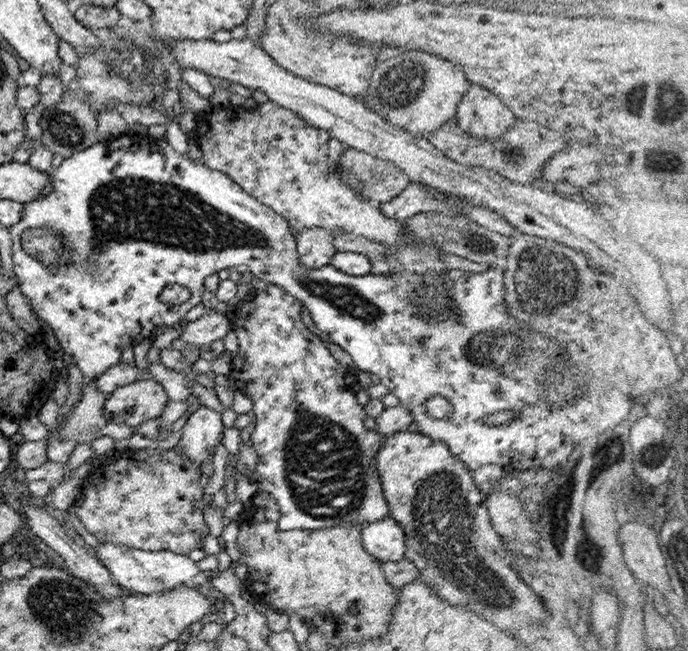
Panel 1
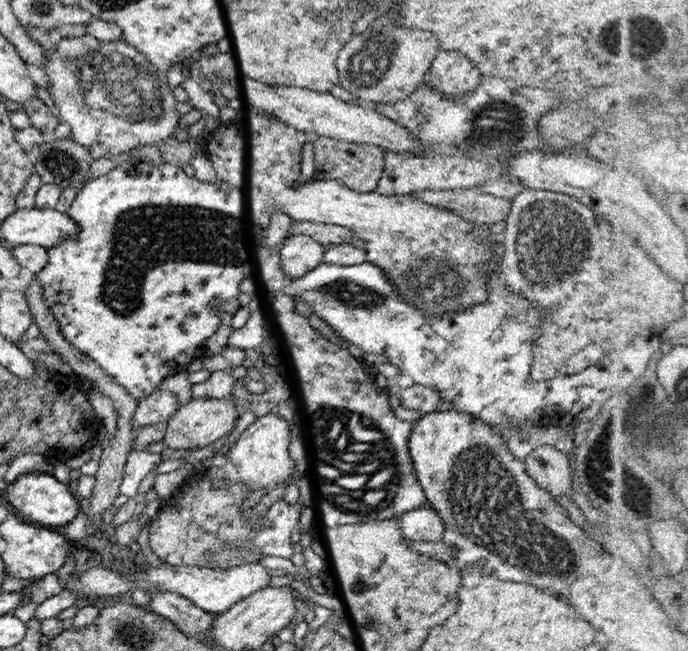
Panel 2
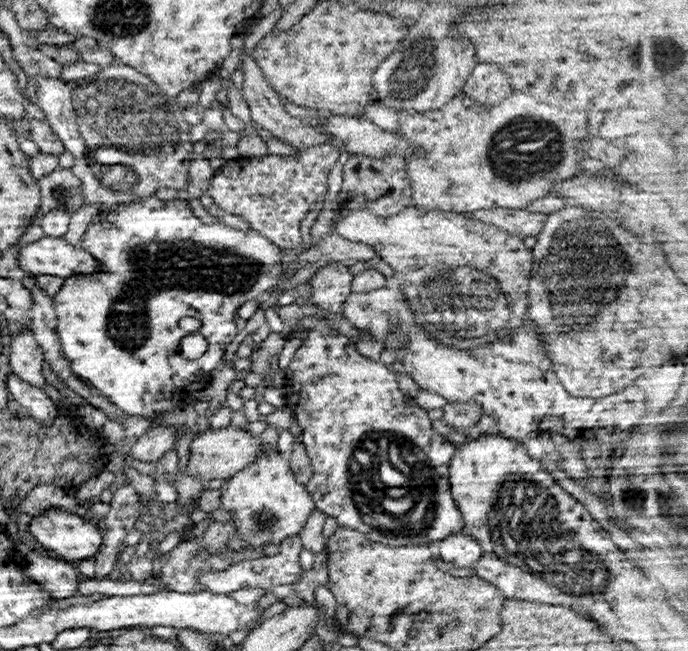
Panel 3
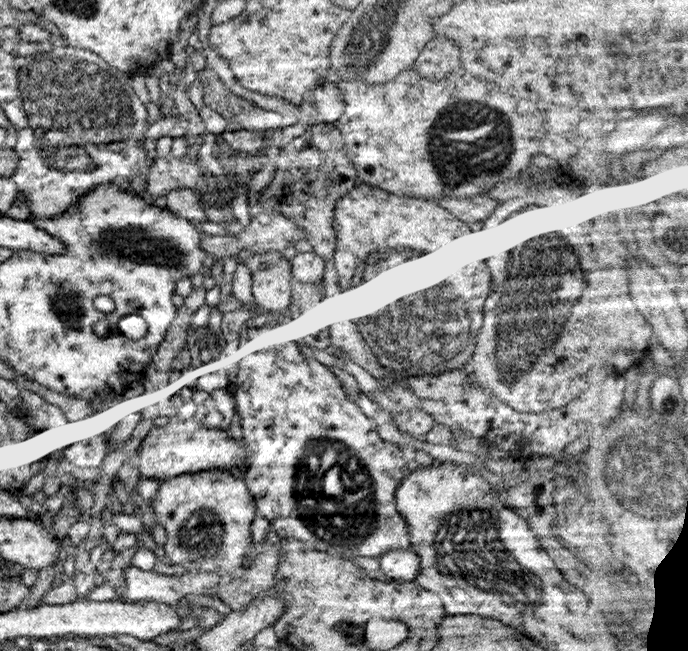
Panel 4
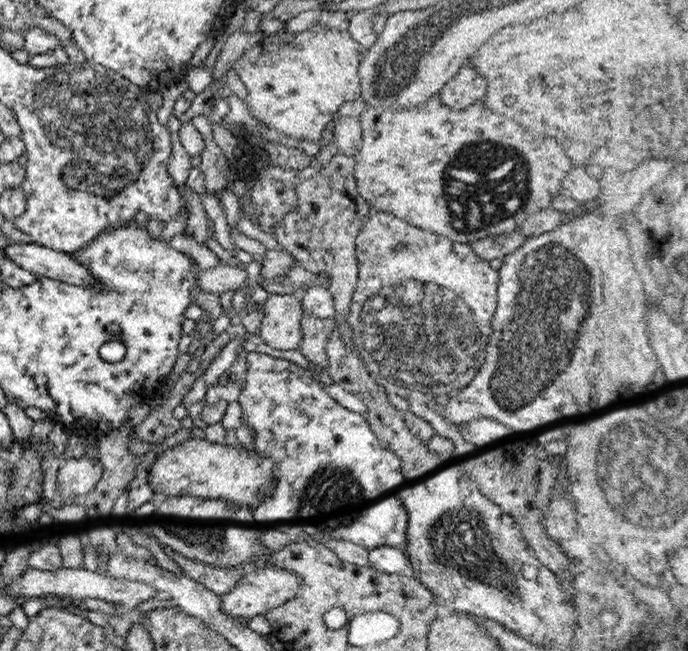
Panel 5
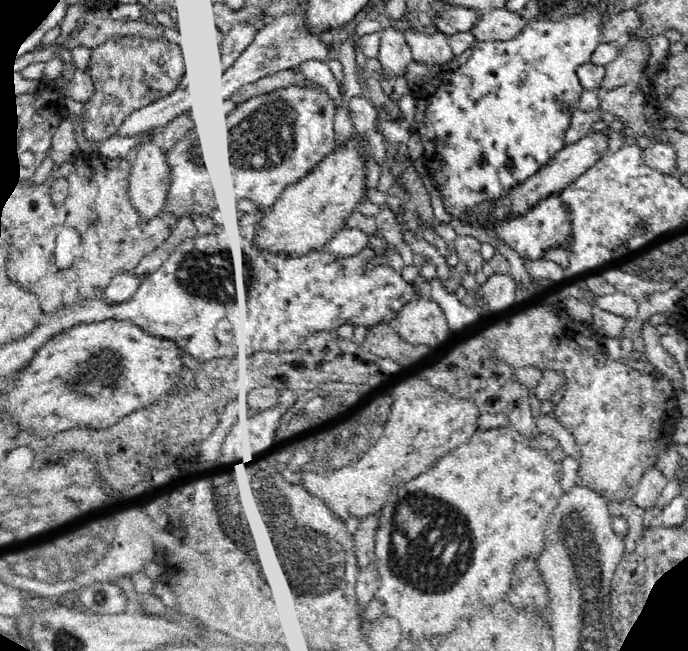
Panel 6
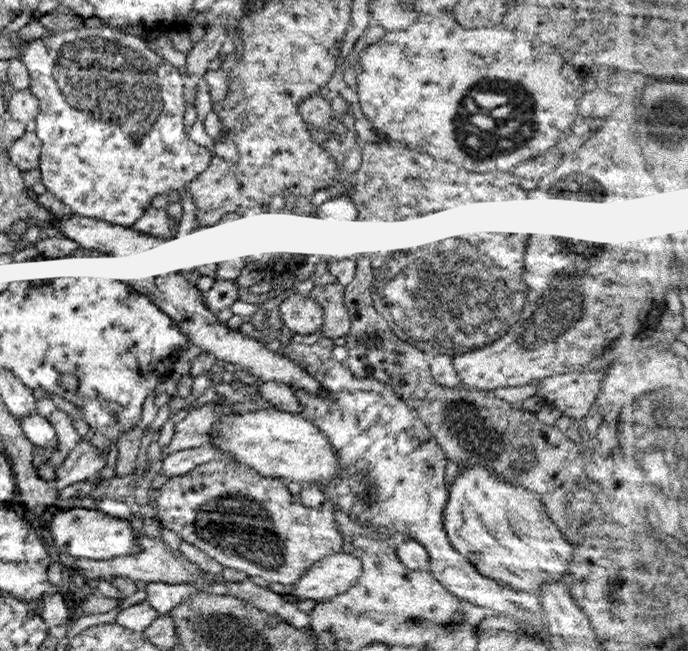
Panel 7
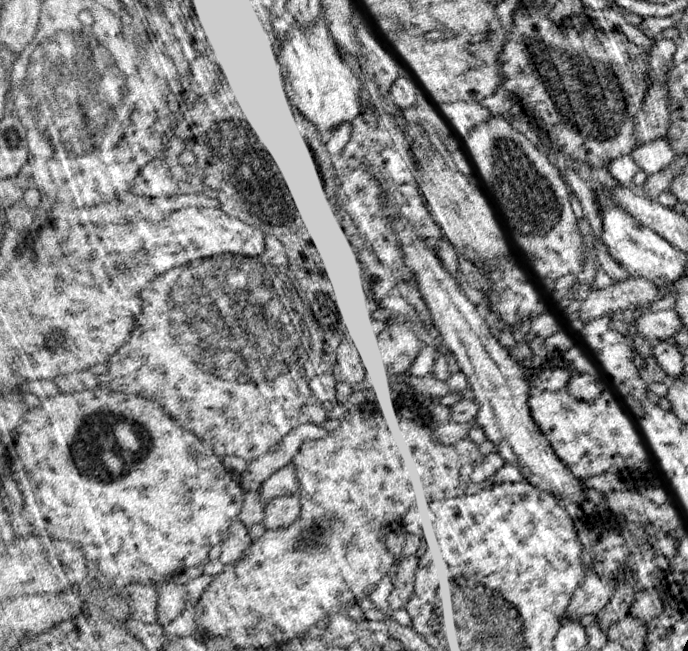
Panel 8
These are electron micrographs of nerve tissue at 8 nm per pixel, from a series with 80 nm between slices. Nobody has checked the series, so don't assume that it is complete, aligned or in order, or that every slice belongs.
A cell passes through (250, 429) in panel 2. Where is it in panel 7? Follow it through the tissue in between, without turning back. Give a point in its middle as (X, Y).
(249, 523)

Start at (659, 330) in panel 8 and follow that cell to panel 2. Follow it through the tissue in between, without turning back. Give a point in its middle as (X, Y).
(158, 409)

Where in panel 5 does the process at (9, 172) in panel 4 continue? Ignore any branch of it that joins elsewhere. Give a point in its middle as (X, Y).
(10, 175)

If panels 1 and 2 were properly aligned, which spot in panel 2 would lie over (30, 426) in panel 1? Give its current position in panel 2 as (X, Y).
(85, 466)

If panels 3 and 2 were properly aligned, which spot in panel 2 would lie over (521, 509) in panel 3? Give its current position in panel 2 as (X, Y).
(484, 488)

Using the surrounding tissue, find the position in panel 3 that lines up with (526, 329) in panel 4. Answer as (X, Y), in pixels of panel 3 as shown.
(576, 312)

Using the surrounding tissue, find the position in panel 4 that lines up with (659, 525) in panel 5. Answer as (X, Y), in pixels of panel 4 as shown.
(665, 523)

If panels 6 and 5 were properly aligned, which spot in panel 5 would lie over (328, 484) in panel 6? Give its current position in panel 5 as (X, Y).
(481, 299)

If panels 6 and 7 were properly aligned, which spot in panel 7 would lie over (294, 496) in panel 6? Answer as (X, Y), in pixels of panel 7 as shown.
(530, 280)

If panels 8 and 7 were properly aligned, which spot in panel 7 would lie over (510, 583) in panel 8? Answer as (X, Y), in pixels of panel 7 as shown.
(101, 131)

